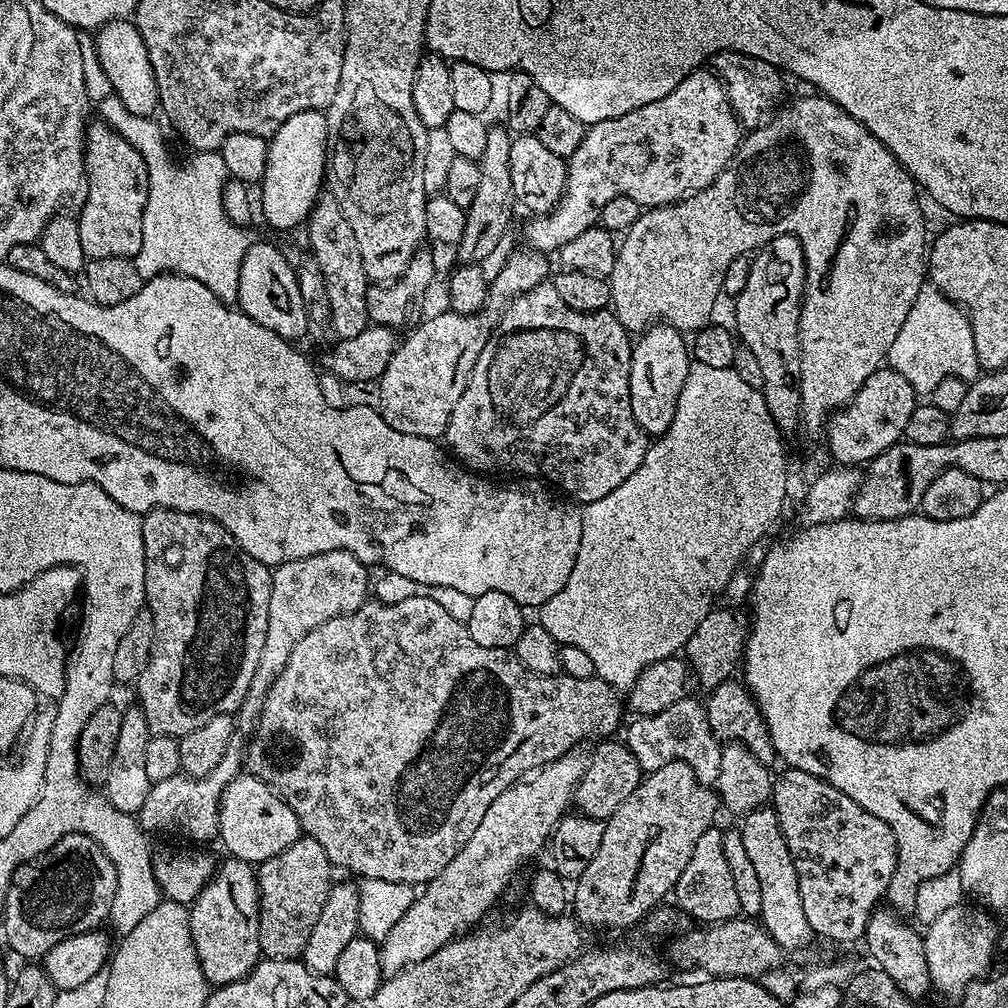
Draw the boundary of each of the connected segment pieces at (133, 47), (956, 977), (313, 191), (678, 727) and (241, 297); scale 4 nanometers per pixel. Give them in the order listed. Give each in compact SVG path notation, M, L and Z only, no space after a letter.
M131 19L111 20L108 24L95 29L96 60L108 79L111 91L135 116L151 117L160 106L160 95L154 78L154 70L150 66L150 58L146 50L146 42L142 42L142 34Z
M972 902L950 906L934 922L923 929L926 966L930 970L933 989L944 996L963 997L975 980L989 975L992 955L996 952L996 924L983 907Z
M316 109L287 119L269 139L267 164L258 192L265 220L278 230L303 225L320 198L327 171L328 119Z
M685 698L666 706L658 714L636 716L628 728L626 743L645 773L666 766L671 760L685 760L694 770L698 782L715 785L718 770L722 770L721 741L708 730L708 719L701 701Z
M266 241L249 243L242 258L242 270L238 270L238 294L235 303L258 326L274 330L284 340L300 342L310 331L308 307L302 302L302 290L298 290L297 269L278 249Z

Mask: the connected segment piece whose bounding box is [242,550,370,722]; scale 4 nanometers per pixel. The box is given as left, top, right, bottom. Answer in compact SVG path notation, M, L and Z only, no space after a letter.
M330 550L272 568L266 646L262 646L262 658L258 658L258 670L254 670L254 682L250 682L242 709L242 716L248 722L255 721L259 716L264 695L270 690L282 666L286 666L286 658L290 658L290 650L294 650L296 643L310 634L310 630L322 626L322 622L350 614L366 603L370 596L368 572L369 565L346 550Z

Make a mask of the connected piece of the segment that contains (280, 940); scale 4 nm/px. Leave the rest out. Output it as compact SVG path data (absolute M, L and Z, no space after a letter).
M307 834L301 835L282 854L274 854L274 858L264 860L256 868L256 885L260 887L260 950L269 960L295 960L306 950L306 942L314 929L318 916L327 902L334 885L334 866L328 860L326 850L314 842Z

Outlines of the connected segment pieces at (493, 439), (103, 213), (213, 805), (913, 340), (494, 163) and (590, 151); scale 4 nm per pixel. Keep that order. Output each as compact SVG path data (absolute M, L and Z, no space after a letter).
M545 282L534 286L530 290L526 290L526 294L516 296L514 302L510 302L510 306L502 314L502 318L498 322L498 326L490 334L486 346L482 346L482 354L478 354L478 362L474 362L474 370L470 374L470 382L466 382L466 390L462 390L462 398L458 398L458 406L454 406L454 414L450 414L450 422L448 423L447 430L444 432L443 439L445 441L448 440L449 445L447 444L447 447L450 449L451 455L457 461L462 462L463 467L476 474L492 474L488 472L521 472L524 476L541 476L542 479L549 480L554 487L561 488L564 491L561 493L565 497L571 498L573 501L579 502L584 506L598 502L598 498L606 498L606 494L610 494L610 490L618 490L618 486L622 486L622 482L626 482L626 478L630 478L630 474L634 474L634 470L638 470L638 466L642 466L642 458L646 458L648 445L650 443L648 433L642 430L642 426L638 426L638 422L634 418L634 410L630 410L630 362L632 361L632 346L633 341L630 339L630 333L628 329L622 326L622 322L617 318L615 311L579 312L578 310L574 310L570 306L566 306L566 302L562 302L562 298L558 298L558 290L556 289L555 283Z
M92 122L84 130L84 171L86 191L83 193L84 205L78 211L78 234L82 238L85 257L88 260L135 258L138 250L142 250L142 218L148 211L148 171L142 154L138 154L136 147L126 138L122 138L122 134L115 132L110 125Z
M233 742L222 754L222 762L205 776L181 774L166 778L166 782L152 785L146 802L142 802L138 813L138 823L145 833L173 832L176 836L185 836L188 840L213 840L218 836L220 826L220 799L226 786L242 772L242 748Z
M926 286L918 298L914 298L914 306L910 306L910 314L906 314L906 322L902 322L902 330L898 330L894 346L890 346L886 364L902 374L918 394L930 394L947 376L965 382L975 380L978 365L974 334L963 308L944 297L937 288Z
M493 123L486 134L486 154L482 154L482 158L479 160L480 169L482 170L482 183L478 186L474 202L470 202L470 206L465 211L465 230L462 232L459 244L455 245L454 248L458 258L457 261L460 264L480 264L484 262L484 259L503 242L504 235L507 234L508 227L512 224L512 211L518 208L518 201L514 194L514 185L510 178L510 146L514 136L503 123L500 124Z
M711 70L692 72L666 98L658 98L658 102L646 102L638 110L630 110L630 114L622 114L622 118L606 118L597 124L585 127L584 137L578 150L567 157L568 186L564 197L552 207L550 212L536 214L524 228L527 247L535 248L545 254L555 253L570 238L578 238L582 230L597 227L603 214L603 207L608 202L625 196L640 204L641 209L661 208L667 204L692 196L702 189L708 188L722 174L735 154L742 139L740 132L741 117L737 116L724 84Z

